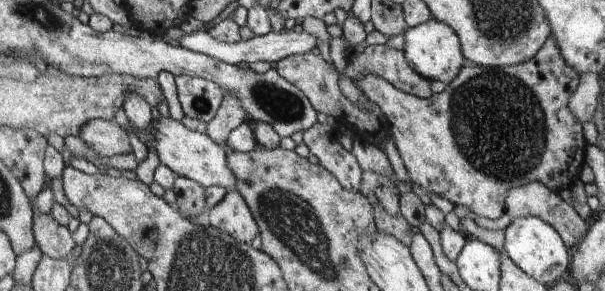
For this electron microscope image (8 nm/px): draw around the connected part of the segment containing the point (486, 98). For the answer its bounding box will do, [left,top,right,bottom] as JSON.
[356,36,586,219]

